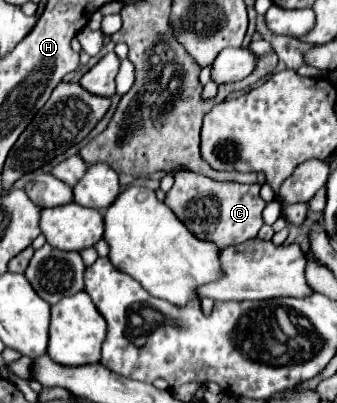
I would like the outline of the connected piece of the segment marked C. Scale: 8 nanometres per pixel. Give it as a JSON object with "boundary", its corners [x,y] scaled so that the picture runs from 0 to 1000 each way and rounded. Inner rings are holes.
{"boundary":[[[546,417],[516,427],[516,462],[493,481],[487,506],[540,546],[540,556],[593,596],[623,596],[647,615],[688,605],[718,605],[754,591],[772,571],[777,521],[789,501],[772,491],[766,457],[706,457],[706,452],[647,452],[588,427],[558,427]]]}

